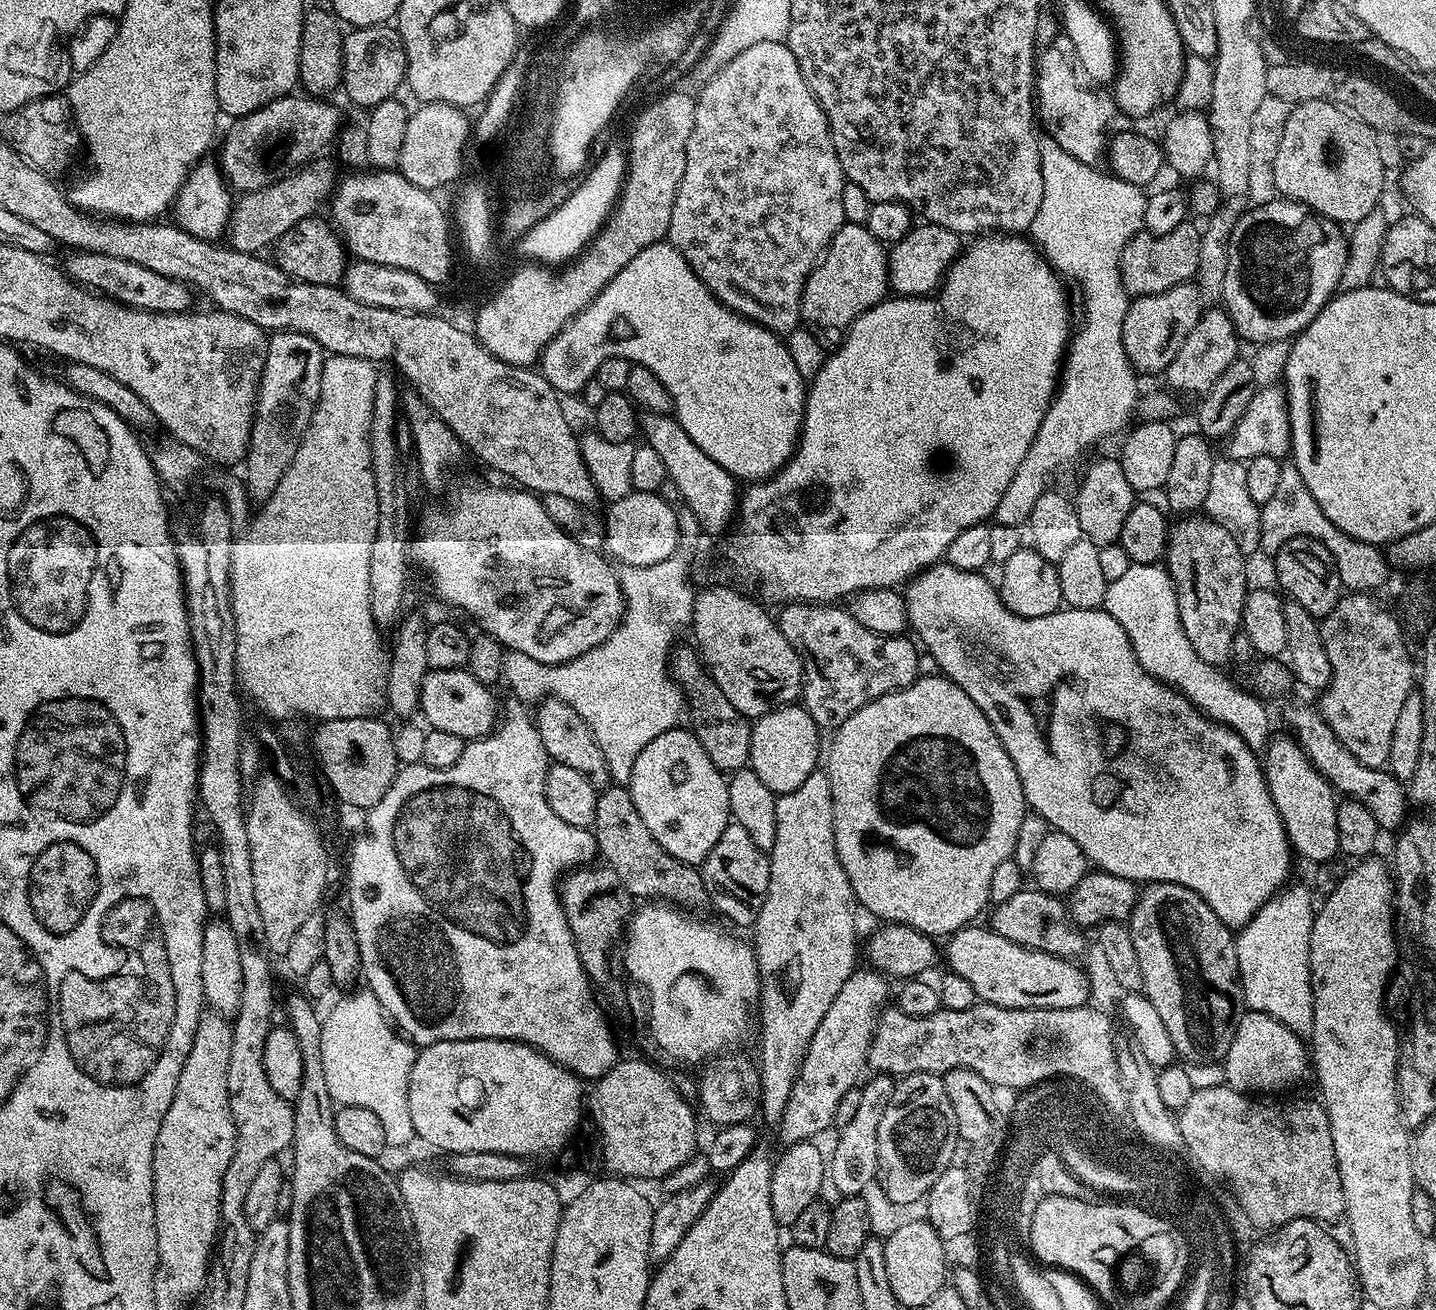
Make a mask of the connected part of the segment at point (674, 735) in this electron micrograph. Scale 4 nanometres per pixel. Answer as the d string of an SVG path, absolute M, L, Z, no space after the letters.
M677 726L666 734L658 734L658 738L654 738L654 742L650 742L650 746L646 746L642 754L638 754L632 779L626 787L632 793L632 801L638 814L642 814L642 822L646 822L650 834L658 838L658 846L662 846L662 850L674 854L674 858L682 862L700 866L710 850L714 850L718 838L722 838L722 830L726 830L732 811L725 773L716 768L714 762L710 762L710 754L702 750L698 738L691 731L684 729L683 732L682 729L683 727Z

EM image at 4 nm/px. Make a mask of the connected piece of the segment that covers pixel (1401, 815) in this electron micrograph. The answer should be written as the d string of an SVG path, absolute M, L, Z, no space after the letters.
M1315 707L1294 709L1288 716L1288 724L1292 727L1289 728L1291 735L1303 746L1312 765L1328 779L1341 797L1362 802L1366 810L1374 814L1378 826L1385 833L1395 833L1403 825L1408 815L1408 793L1398 777L1384 768L1371 768L1358 762L1358 758L1354 758L1354 754L1338 742L1334 730L1330 730Z

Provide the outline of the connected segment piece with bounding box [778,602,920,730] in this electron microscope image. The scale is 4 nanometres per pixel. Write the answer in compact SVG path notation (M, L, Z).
M797 602L783 605L779 612L778 623L782 634L786 634L790 646L794 646L794 650L802 657L804 666L802 706L822 730L835 730L864 703L874 702L874 698L882 694L890 694L894 690L910 686L920 676L918 670L920 652L911 639L907 640L907 635L875 636L873 632L866 630L866 626L862 626L862 622L858 622L848 613L847 607Z

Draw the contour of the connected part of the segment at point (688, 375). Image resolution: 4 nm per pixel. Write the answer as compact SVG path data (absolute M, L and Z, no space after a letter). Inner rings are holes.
M661 242L646 246L646 250L642 250L642 254L635 256L628 265L622 266L619 274L604 287L602 294L598 294L598 298L594 298L594 302L590 306L582 309L547 344L544 348L544 355L538 361L538 368L548 379L550 386L556 389L557 392L561 394L567 394L567 392L579 394L586 386L586 382L595 377L598 366L602 366L602 362L606 362L608 356L622 358L631 365L641 364L646 366L650 370L650 374L654 374L658 378L658 382L662 382L662 386L666 386L666 390L672 399L676 421L680 423L682 430L686 430L686 434L690 434L690 438L694 438L694 442L699 448L706 450L706 454L711 460L718 462L718 466L722 466L730 475L739 478L741 481L763 482L767 480L768 477L779 472L781 467L788 463L792 453L795 452L800 438L800 428L804 424L806 377L798 374L798 366L794 366L794 358L790 358L787 343L777 333L771 332L769 328L764 328L761 324L755 324L752 320L739 316L737 312L732 312L725 304L721 304L718 297L702 282L702 278L698 278L698 274L694 274L694 270L686 262L686 258L682 258L682 254L674 245Z

